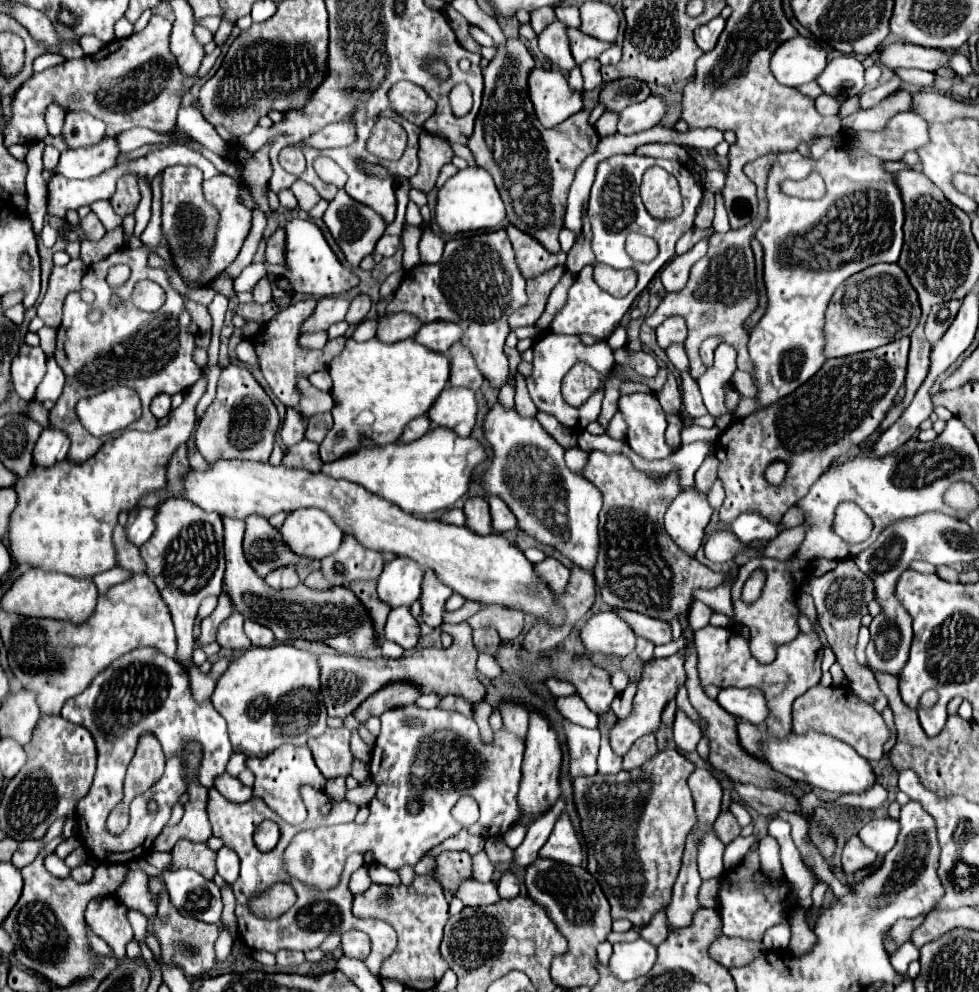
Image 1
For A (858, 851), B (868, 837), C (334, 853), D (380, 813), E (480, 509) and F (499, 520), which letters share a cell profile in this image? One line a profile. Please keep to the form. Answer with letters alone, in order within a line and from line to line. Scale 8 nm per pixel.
A
B
C D
E
F

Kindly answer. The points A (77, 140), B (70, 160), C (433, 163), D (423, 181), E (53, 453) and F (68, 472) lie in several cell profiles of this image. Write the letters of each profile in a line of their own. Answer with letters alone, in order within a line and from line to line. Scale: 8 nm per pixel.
A
B
C D
E
F

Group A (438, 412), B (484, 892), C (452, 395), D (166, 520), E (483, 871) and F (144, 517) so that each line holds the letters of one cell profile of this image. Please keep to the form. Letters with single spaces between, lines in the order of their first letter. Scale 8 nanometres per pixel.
A C
B
D
E
F

